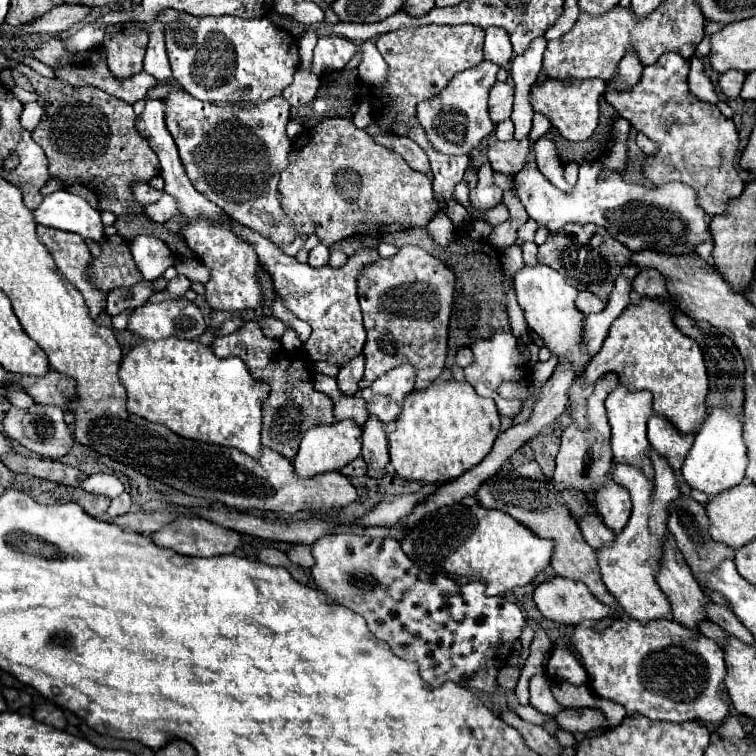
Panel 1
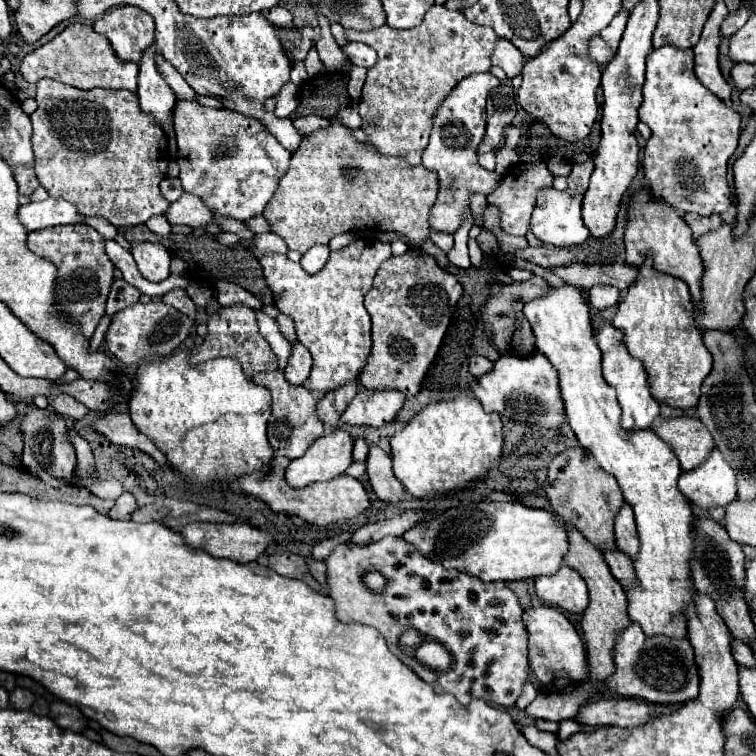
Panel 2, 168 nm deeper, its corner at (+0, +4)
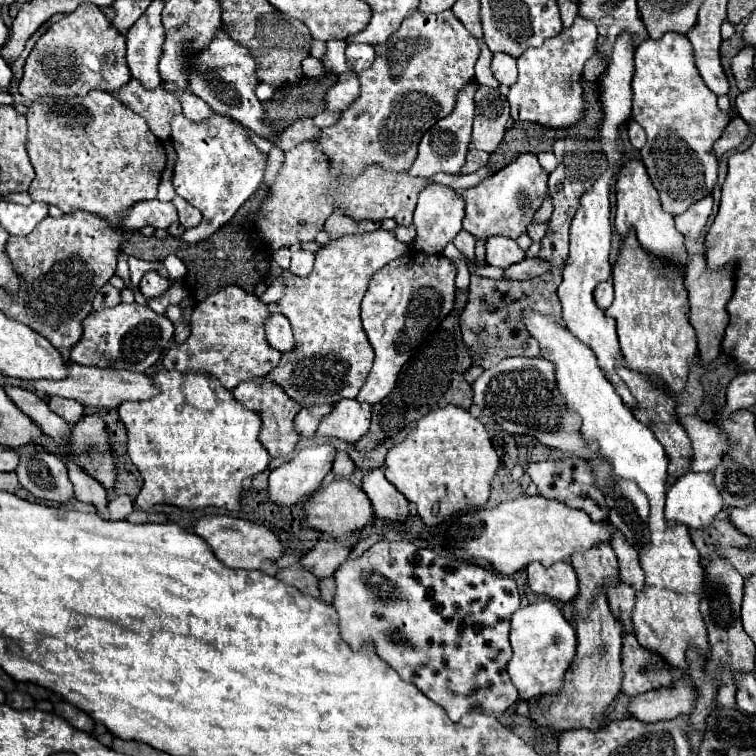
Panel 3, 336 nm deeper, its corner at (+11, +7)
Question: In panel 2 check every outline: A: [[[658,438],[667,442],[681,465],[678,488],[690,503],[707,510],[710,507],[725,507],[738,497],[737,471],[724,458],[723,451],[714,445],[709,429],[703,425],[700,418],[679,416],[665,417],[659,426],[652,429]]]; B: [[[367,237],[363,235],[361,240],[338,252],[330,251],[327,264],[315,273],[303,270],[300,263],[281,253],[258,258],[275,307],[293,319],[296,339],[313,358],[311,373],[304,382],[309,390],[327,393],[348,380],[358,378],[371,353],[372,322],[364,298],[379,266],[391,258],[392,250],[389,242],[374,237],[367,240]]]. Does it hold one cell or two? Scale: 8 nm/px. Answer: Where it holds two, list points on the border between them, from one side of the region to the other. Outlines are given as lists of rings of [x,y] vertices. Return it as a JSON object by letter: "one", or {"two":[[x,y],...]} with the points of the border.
{"A":{"two":[[714,445],[698,465],[686,471],[681,471]]},"B":"one"}

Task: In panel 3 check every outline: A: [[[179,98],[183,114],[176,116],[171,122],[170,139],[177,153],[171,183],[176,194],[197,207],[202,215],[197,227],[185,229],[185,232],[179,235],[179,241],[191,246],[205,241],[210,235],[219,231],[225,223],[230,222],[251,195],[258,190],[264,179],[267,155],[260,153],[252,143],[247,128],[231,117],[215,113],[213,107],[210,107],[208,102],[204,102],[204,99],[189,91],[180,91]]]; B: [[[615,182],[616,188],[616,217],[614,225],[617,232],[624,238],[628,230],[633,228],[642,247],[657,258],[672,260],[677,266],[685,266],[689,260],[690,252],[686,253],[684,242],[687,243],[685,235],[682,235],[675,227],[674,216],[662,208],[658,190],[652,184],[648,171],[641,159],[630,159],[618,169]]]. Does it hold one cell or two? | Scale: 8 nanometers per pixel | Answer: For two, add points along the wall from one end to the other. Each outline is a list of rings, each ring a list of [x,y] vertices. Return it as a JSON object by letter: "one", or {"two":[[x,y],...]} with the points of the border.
{"A":{"two":[[183,113],[186,118],[193,122],[206,121],[215,114]]},"B":"one"}

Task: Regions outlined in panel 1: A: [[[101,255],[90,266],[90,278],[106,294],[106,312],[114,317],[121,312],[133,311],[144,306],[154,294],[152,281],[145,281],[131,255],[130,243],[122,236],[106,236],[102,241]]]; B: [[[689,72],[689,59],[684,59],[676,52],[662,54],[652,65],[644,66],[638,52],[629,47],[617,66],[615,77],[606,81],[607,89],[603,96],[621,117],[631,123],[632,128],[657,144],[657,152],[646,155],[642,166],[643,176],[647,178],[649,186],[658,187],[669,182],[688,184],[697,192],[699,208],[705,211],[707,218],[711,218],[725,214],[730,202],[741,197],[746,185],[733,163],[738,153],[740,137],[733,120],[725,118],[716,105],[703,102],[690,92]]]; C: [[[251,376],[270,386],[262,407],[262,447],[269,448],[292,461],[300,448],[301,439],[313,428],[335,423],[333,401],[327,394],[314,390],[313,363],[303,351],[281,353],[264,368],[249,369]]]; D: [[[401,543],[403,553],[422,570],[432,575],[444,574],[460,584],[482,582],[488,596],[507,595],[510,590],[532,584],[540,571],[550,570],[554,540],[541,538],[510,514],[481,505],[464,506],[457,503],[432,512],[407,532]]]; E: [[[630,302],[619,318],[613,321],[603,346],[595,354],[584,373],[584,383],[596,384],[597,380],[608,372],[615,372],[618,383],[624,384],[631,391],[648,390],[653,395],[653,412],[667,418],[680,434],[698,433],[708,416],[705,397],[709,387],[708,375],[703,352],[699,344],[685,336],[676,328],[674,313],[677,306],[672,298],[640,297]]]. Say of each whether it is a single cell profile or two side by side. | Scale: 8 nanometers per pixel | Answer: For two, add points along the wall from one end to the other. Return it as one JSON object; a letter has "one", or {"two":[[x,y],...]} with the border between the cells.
{"A":{"two":[[144,279],[133,285],[113,288],[106,294]]},"B":{"two":[[644,66],[639,81],[629,89],[618,91],[607,88]]},"C":"one","D":"one","E":"one"}

